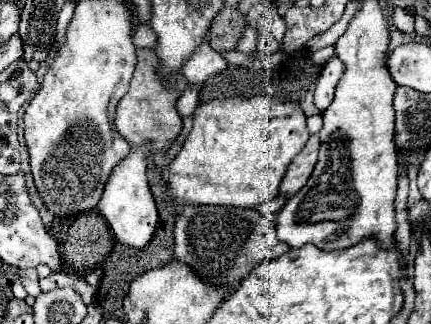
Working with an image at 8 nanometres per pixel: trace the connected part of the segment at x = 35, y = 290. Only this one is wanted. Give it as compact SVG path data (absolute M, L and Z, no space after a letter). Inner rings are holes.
M35 268L20 269L19 277L29 296L36 298L40 295L39 278Z

